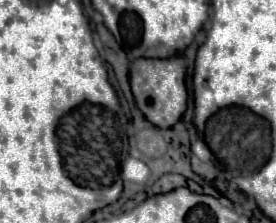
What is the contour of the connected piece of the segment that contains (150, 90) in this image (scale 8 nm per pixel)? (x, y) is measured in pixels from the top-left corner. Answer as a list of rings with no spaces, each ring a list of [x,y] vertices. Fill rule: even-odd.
[[[180,56],[168,60],[134,60],[130,64],[130,88],[140,112],[158,128],[170,128],[186,110],[188,92],[184,86],[184,66]]]

